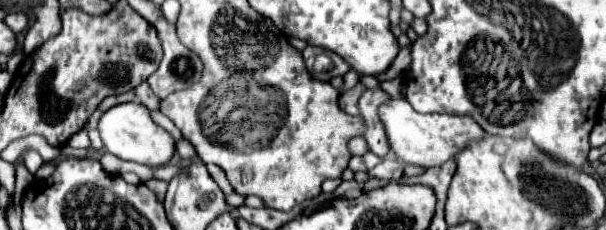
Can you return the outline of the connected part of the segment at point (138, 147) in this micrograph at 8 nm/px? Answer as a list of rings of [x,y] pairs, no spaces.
[[[119,103],[105,111],[99,119],[97,131],[101,135],[103,147],[107,153],[113,153],[119,159],[135,161],[147,167],[161,167],[165,165],[173,153],[175,153],[175,139],[157,123],[153,123],[149,109],[145,109],[141,103]]]

